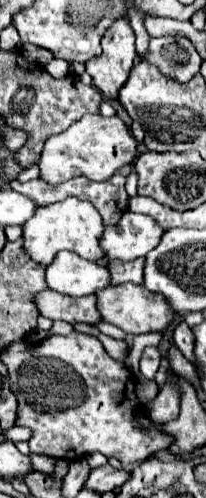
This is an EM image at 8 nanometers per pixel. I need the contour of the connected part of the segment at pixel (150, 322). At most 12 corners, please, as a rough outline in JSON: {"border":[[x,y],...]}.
{"border":[[141,284],[97,292],[103,320],[133,336],[165,332],[177,316]]}

